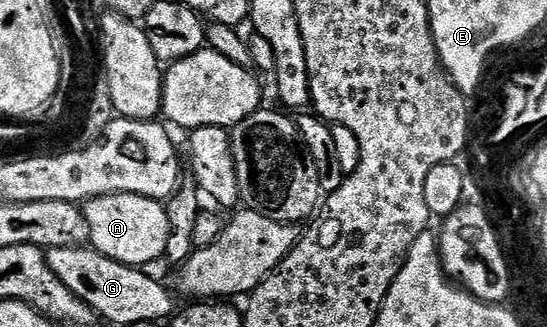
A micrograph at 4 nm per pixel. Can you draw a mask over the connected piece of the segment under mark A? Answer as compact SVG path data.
M132 193L101 195L84 204L89 246L129 267L145 268L166 253L169 237L169 219L165 206L159 200Z

